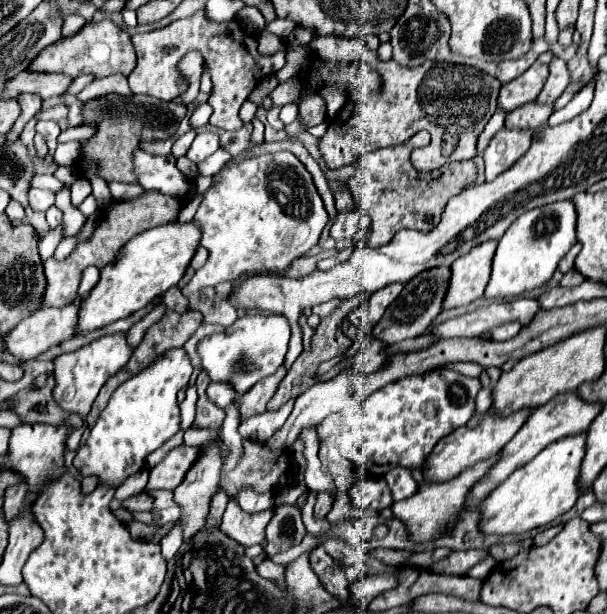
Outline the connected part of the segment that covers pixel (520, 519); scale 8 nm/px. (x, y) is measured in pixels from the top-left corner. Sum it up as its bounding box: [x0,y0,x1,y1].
[480,433,586,535]

